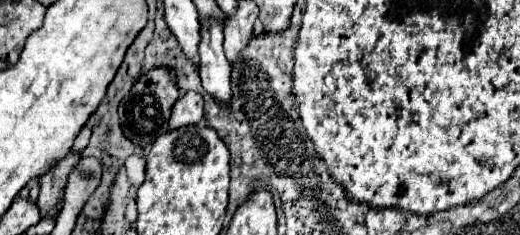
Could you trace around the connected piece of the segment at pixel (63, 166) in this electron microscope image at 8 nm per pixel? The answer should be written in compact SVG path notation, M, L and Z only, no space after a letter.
M71 151L63 159L59 159L47 173L43 173L43 177L39 177L41 193L39 193L37 205L43 215L47 213L47 209L51 209L51 205L55 205L55 201L59 199L59 193L65 193L67 177L69 177L71 169L75 167L75 163L79 161L79 157L81 157L81 153Z

